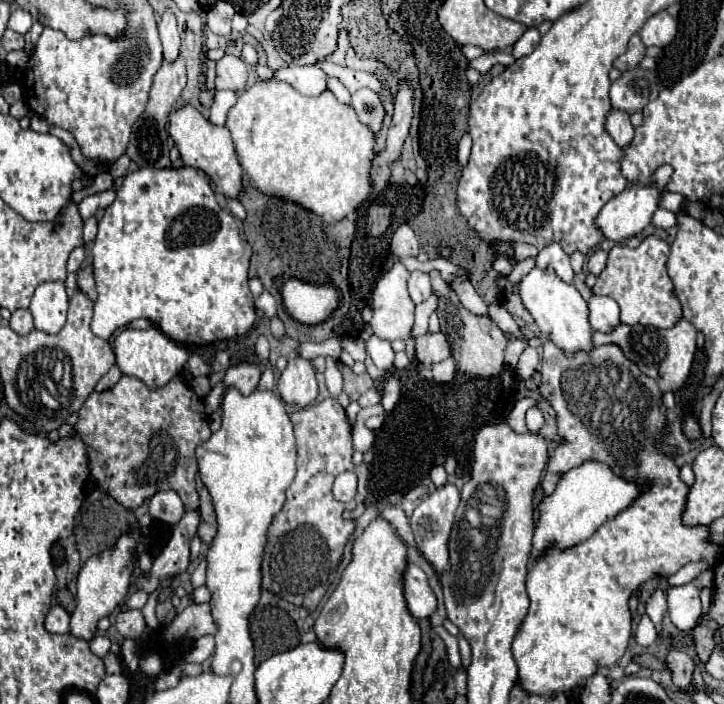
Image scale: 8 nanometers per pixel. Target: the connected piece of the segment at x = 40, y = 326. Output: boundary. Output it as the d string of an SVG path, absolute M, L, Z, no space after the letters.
M62 281L42 283L30 303L34 327L44 333L58 333L66 323L68 297Z

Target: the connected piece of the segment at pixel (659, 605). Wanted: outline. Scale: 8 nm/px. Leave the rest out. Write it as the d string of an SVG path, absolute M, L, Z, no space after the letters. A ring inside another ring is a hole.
M656 591L648 601L646 601L646 613L648 617L654 621L656 625L656 631L658 631L658 637L662 635L662 621L664 621L664 615L666 615L666 597L662 591Z

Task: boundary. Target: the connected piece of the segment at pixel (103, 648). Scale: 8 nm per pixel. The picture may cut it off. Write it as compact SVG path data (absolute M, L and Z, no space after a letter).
M98 635L90 641L90 649L92 653L96 653L98 657L106 657L106 653L110 651L110 639L104 637L104 635Z

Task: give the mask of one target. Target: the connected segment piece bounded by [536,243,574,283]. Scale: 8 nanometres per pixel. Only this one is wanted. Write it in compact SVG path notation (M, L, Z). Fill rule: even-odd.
M550 243L548 247L544 247L538 257L536 257L536 267L540 269L554 269L554 273L564 281L570 283L574 277L574 271L570 267L568 255L564 253L564 249L560 249L560 245Z

